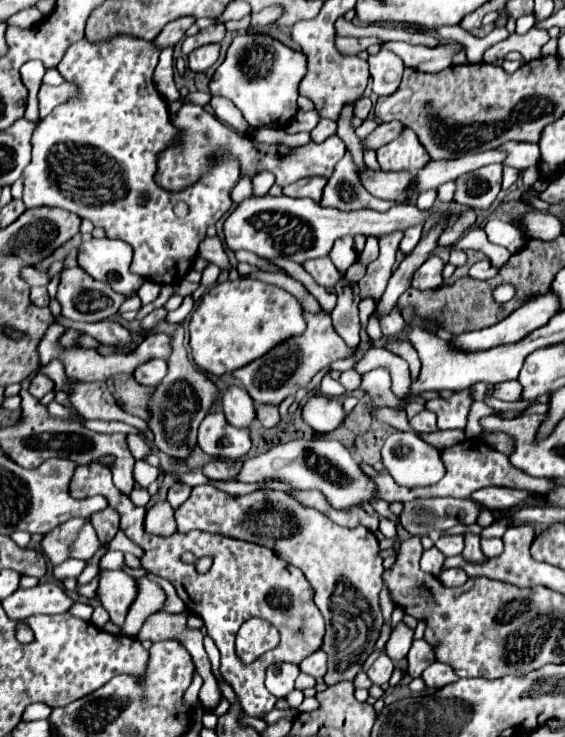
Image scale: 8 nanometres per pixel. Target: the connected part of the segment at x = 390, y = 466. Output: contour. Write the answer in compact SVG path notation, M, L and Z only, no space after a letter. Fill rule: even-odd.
M394 431L382 447L382 463L384 463L384 469L392 475L392 479L404 487L434 485L446 473L446 467L440 459L440 451L428 445L426 441L422 441L420 435L414 431Z

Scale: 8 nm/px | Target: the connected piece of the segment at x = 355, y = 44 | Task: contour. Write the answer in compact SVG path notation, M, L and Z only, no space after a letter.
M338 37L336 47L344 51L346 55L358 55L360 51L368 49L370 45L381 44L382 40L376 37L366 37L366 39L356 39L356 37Z

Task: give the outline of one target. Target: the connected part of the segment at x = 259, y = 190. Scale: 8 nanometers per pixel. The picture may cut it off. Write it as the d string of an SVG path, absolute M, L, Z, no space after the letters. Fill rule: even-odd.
M262 171L256 175L256 179L252 179L254 183L254 195L266 195L268 189L274 185L274 175L270 171Z

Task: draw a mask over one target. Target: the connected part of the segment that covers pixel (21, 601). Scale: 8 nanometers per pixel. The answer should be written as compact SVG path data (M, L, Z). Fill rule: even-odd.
M38 583L32 589L18 589L10 597L2 601L2 607L6 615L18 623L18 641L20 643L32 643L34 635L26 633L28 625L24 625L24 619L30 615L40 613L66 613L74 601L64 593L64 589L58 583Z

